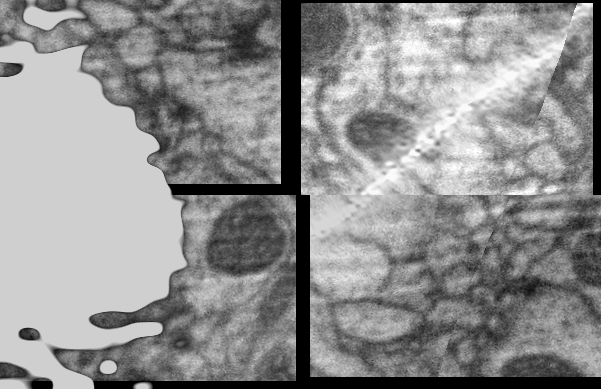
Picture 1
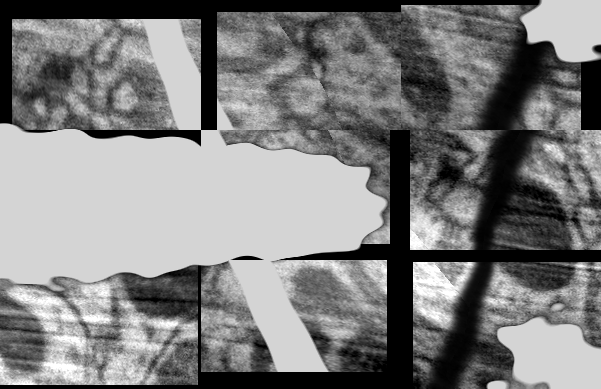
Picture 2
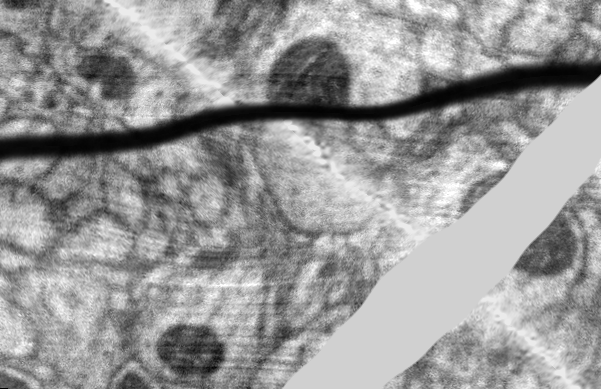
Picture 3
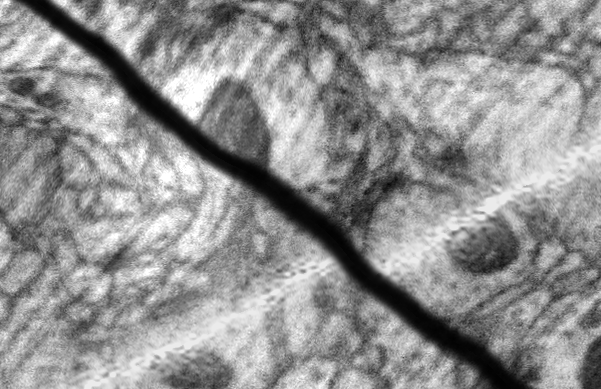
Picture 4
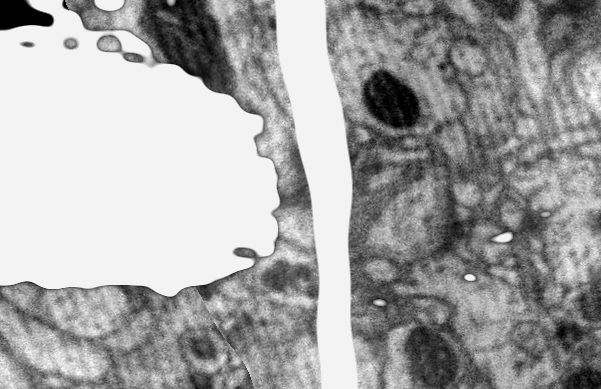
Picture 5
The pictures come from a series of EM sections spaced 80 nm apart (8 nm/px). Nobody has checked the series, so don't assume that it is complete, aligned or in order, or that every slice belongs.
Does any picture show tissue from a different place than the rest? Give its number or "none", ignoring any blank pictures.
2

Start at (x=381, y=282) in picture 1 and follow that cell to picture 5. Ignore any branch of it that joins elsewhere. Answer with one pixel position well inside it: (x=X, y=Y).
(x=85, y=306)

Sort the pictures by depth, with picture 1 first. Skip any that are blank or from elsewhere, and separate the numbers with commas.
1, 3, 4, 5

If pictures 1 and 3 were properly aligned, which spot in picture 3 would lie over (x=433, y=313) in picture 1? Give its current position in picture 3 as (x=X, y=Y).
(x=91, y=222)

